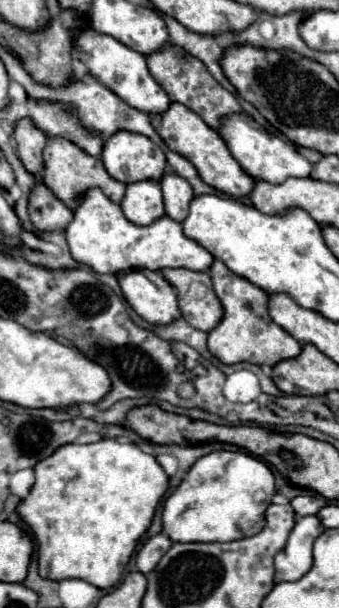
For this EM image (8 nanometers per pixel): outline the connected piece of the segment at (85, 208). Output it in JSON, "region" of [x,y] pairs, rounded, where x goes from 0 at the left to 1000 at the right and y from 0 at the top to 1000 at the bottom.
{"region":[[[289,308],[248,317],[236,340],[218,344],[218,360],[189,377],[206,419],[283,449],[348,449],[372,442],[484,442],[484,439],[543,439],[566,446],[614,446],[631,423],[590,406],[572,393],[537,383],[537,370],[496,354],[448,363],[442,370],[395,370],[378,363],[354,337],[330,334]]]}

